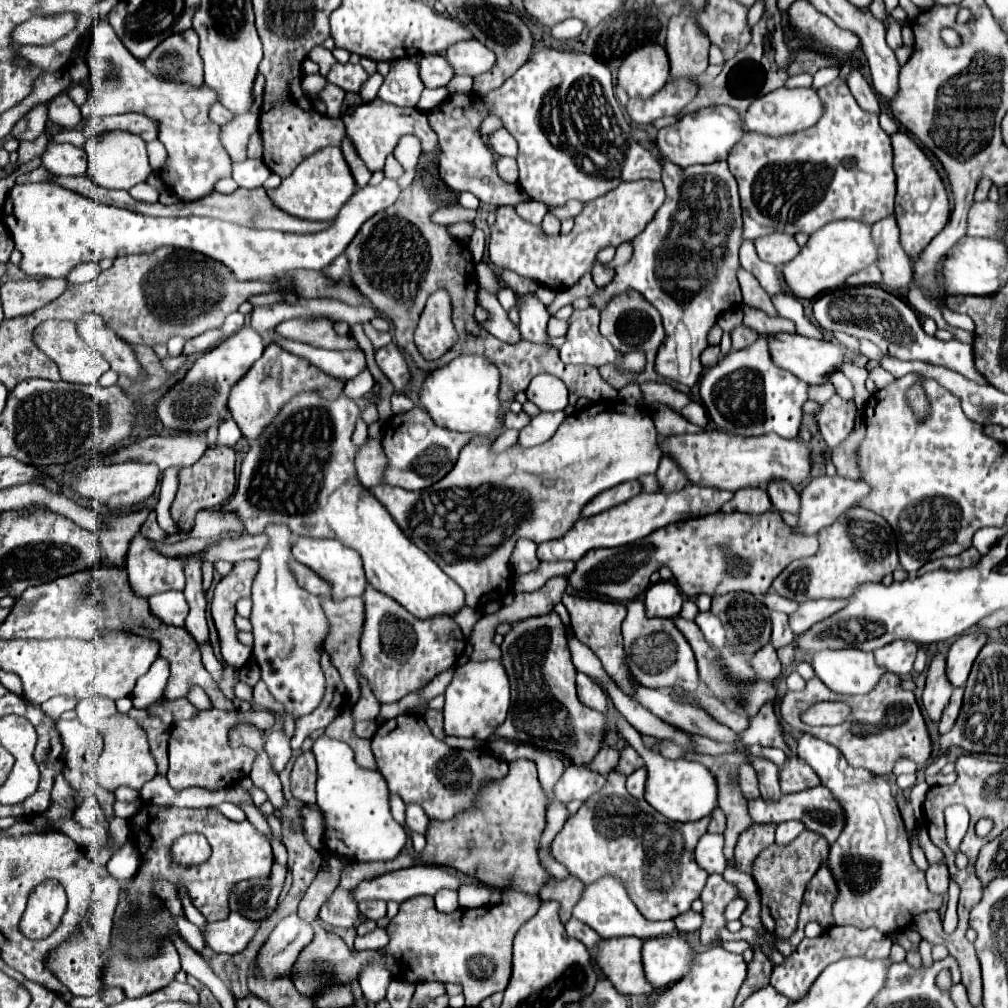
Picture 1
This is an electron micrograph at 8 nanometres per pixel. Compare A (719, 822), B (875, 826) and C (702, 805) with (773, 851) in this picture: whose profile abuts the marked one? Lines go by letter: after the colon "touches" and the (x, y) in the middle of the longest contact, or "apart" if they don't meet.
A: apart
B: touches (828, 853)
C: apart

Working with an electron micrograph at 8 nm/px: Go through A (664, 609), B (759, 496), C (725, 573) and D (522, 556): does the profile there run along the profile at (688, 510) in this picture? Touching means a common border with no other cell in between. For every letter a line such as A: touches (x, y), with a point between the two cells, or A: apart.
A: apart
B: touches (726, 501)
C: touches (647, 534)
D: touches (536, 553)

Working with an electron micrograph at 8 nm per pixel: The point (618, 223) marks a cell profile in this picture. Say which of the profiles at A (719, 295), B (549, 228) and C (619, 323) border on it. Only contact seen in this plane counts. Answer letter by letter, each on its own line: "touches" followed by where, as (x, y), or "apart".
A: touches (655, 212)
B: touches (547, 234)
C: apart

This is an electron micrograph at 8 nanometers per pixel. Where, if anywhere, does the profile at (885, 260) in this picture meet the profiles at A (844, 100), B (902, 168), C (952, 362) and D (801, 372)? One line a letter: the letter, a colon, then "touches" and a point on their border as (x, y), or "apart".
A: touches (881, 219)
B: touches (899, 238)
C: touches (891, 292)
D: apart

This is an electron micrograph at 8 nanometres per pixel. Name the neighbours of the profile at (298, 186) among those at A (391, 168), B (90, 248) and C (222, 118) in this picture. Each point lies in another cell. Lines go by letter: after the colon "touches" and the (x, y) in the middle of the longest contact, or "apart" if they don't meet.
A: apart
B: touches (344, 203)
C: apart

